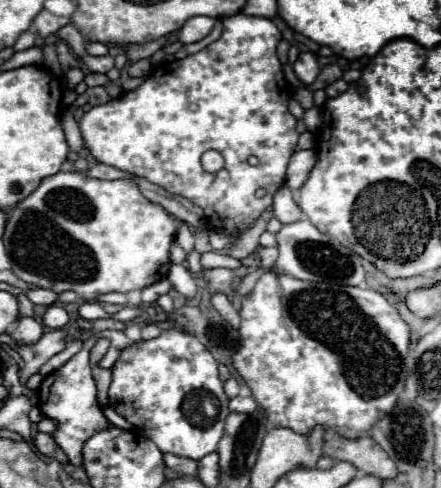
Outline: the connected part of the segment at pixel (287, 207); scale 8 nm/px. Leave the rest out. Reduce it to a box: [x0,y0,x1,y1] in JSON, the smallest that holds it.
[272,185,302,223]

